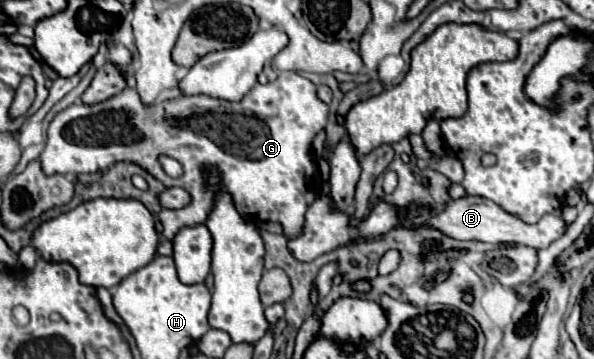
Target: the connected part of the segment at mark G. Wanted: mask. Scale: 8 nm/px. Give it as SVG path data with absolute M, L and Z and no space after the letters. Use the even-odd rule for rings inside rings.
M279 71L279 77L271 83L257 83L241 101L229 103L213 97L185 97L167 99L155 107L141 105L135 89L125 89L119 95L97 103L97 105L71 105L55 115L47 129L47 143L39 155L41 169L45 175L79 175L79 173L97 173L109 169L117 161L131 161L147 169L155 179L165 187L183 187L191 193L193 201L185 209L173 211L163 209L157 217L163 225L161 237L173 239L181 227L191 227L205 223L207 215L213 211L215 191L225 191L233 197L235 209L239 215L253 223L261 225L265 221L275 221L283 227L287 239L295 239L303 233L305 213L309 205L319 197L319 169L315 165L315 153L311 143L319 131L325 129L329 117L329 105L317 97L317 85L301 77L295 71ZM169 155L183 165L183 175L173 179L159 165L157 157ZM219 171L219 183L209 185L205 173Z

